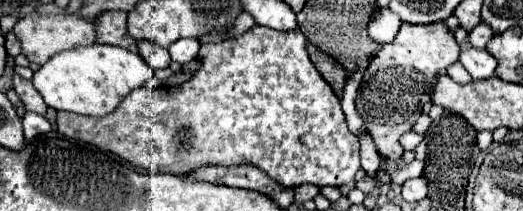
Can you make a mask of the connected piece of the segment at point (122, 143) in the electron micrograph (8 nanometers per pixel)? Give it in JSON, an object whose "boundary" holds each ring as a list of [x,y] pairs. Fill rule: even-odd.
{"boundary":[[[254,26],[234,40],[204,44],[199,49],[198,59],[202,68],[188,82],[154,90],[136,88],[120,108],[108,116],[92,118],[58,112],[58,132],[118,154],[134,166],[176,176],[184,176],[204,164],[252,164],[288,188],[306,182],[320,188],[342,186],[354,180],[354,174],[360,170],[360,142],[346,126],[338,96],[310,62],[306,38],[298,28],[292,32],[278,32],[265,26]]]}

